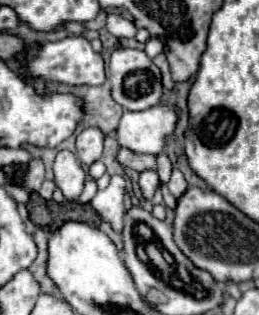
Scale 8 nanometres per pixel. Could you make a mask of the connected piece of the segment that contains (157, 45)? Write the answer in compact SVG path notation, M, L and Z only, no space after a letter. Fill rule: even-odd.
M151 38L147 41L144 51L146 52L147 56L153 59L158 54L165 51L165 44L162 42L162 40L160 40L160 38Z

